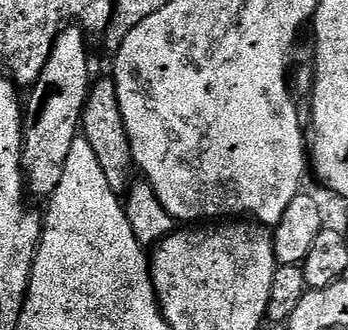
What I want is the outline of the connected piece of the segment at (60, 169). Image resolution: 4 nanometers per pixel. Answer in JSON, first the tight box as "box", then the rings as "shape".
{"box":[22,26,90,198],"shape":[[[78,26],[63,28],[54,40],[48,54],[48,62],[40,78],[29,89],[30,101],[24,104],[24,147],[22,166],[31,193],[43,198],[53,196],[60,178],[64,178],[64,166],[72,142],[80,135],[82,111],[90,97],[90,56],[86,53],[87,33]]]}

